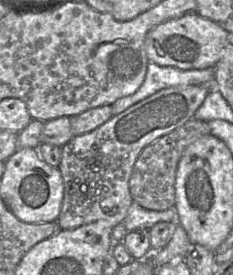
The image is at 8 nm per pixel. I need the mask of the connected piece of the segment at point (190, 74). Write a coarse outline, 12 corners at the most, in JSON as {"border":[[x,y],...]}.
{"border":[[149,62],[135,93],[111,104],[114,116],[159,90],[214,85],[213,68],[182,70]]}

